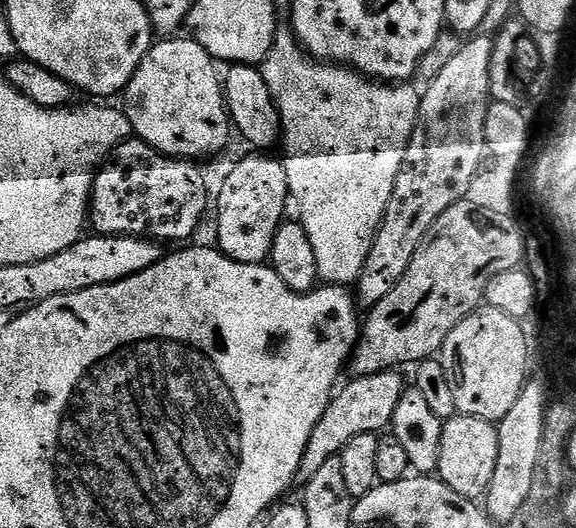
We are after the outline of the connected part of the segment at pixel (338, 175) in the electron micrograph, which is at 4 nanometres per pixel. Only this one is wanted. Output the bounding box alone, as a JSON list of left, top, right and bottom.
[260,28,422,287]

